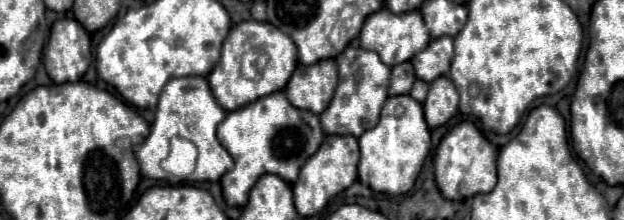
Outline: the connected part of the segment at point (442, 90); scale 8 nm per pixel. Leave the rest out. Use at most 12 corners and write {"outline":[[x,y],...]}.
{"outline":[[447,77],[429,85],[423,103],[435,129],[457,113],[459,93]]}

